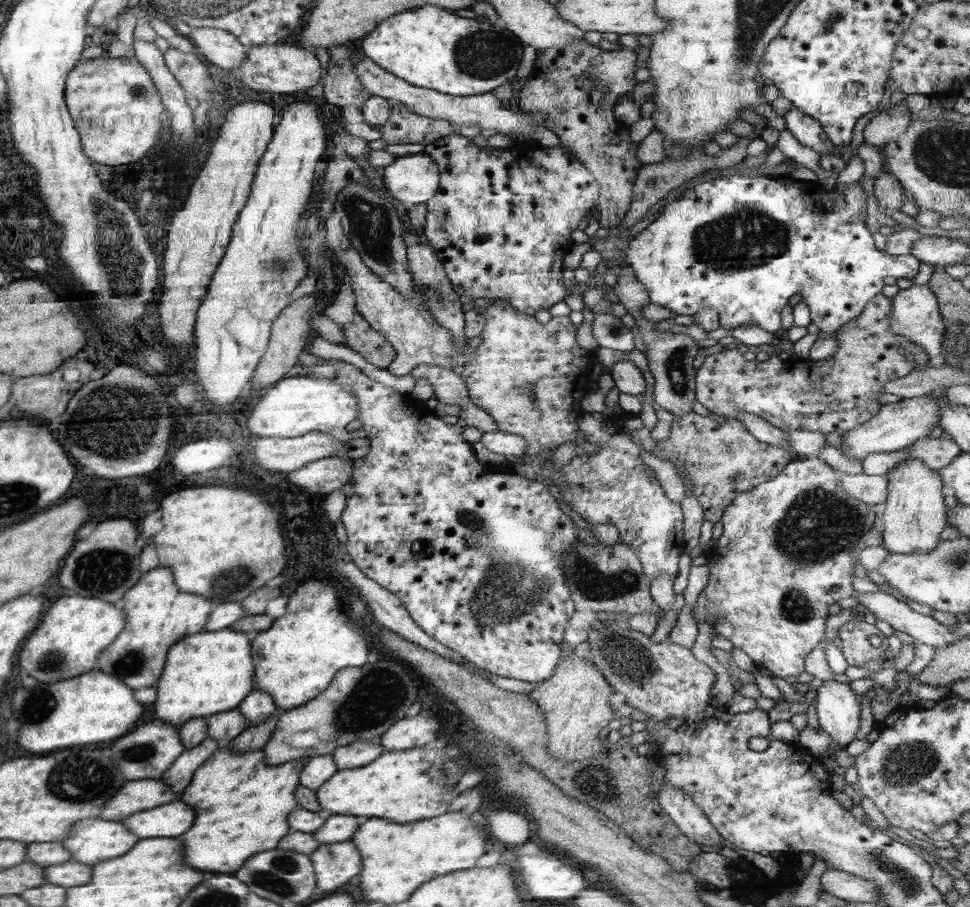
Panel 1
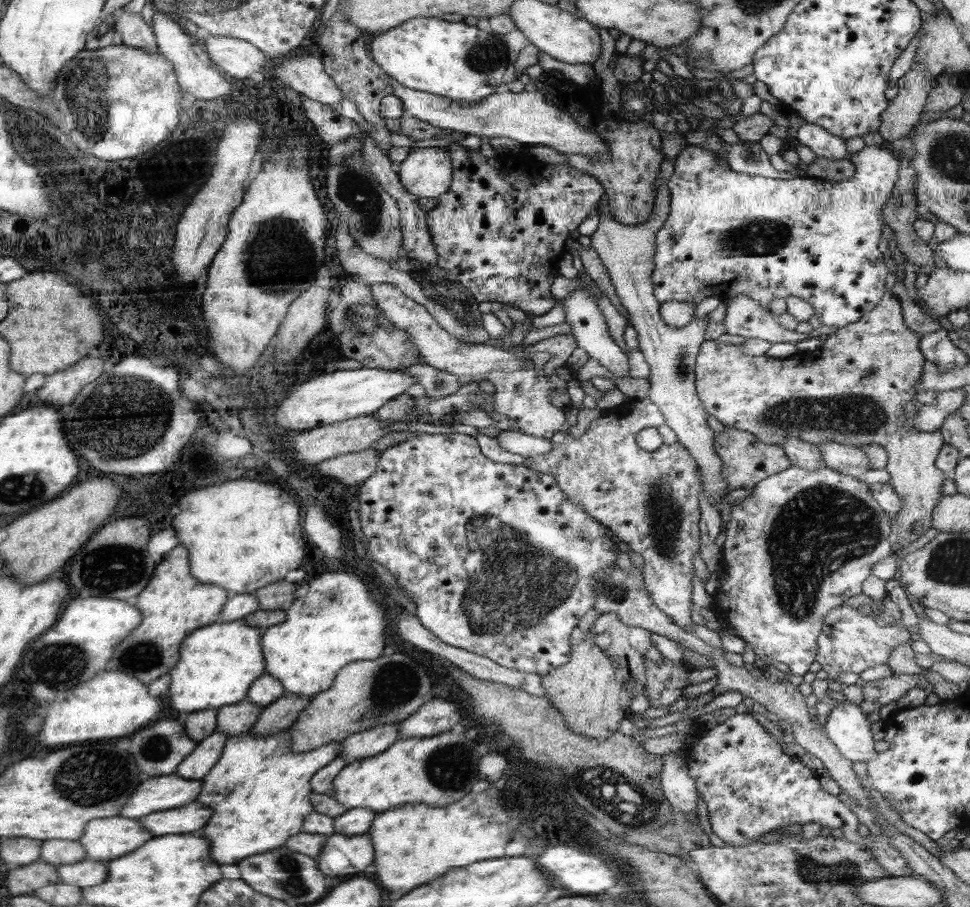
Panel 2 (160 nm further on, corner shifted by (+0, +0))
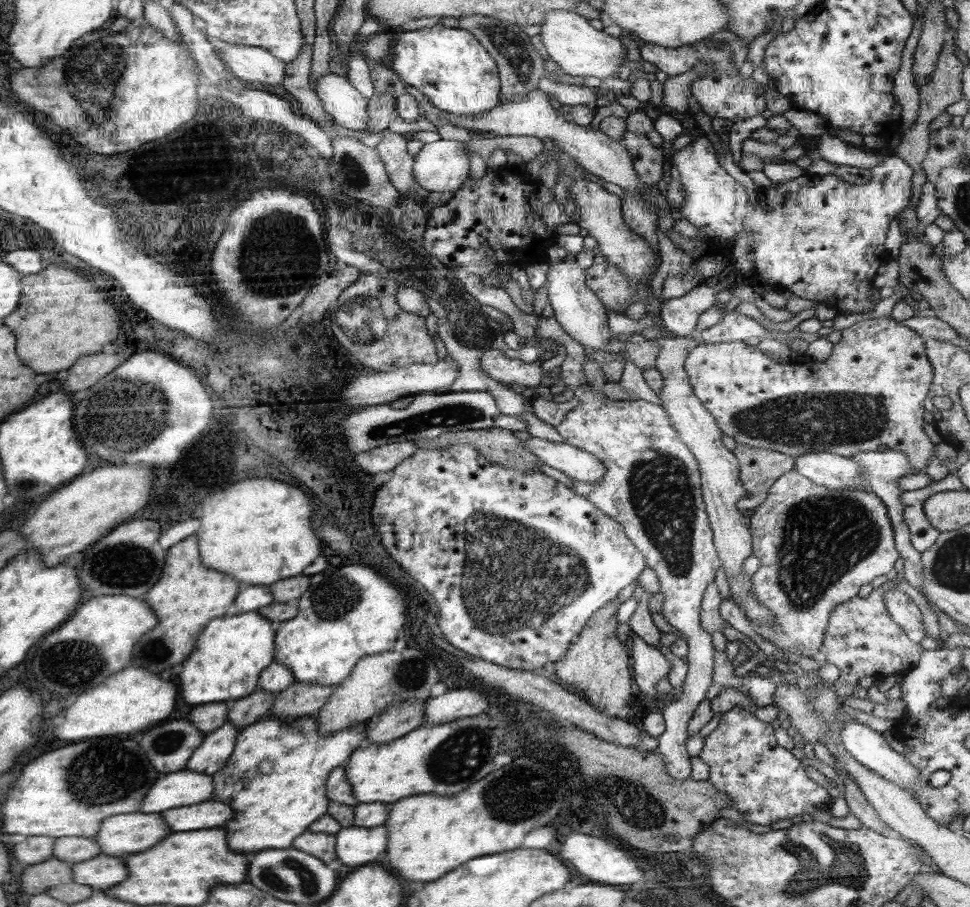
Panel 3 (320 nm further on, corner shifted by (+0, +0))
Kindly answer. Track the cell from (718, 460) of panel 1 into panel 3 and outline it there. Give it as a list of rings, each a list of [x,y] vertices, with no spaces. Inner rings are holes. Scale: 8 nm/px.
[[[738,442],[732,452],[739,460],[739,477],[744,488],[752,498],[760,498],[760,502],[767,497],[772,483],[794,468],[793,457],[775,450],[752,448]]]

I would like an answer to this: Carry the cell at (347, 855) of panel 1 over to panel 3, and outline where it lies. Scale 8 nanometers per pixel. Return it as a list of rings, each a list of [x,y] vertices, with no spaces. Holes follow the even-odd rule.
[[[384,825],[341,828],[335,835],[338,864],[358,868],[364,864],[384,862],[388,842],[388,831]]]

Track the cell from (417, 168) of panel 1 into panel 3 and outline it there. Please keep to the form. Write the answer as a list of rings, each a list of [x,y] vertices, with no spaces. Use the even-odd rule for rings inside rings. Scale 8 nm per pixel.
[[[439,139],[426,143],[423,149],[415,156],[413,171],[418,184],[429,192],[454,192],[465,180],[469,179],[470,157],[464,142]]]

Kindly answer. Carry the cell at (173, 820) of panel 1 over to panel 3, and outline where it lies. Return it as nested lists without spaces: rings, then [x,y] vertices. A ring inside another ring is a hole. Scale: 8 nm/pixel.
[[[214,800],[164,812],[164,820],[168,822],[168,826],[172,826],[174,832],[188,832],[188,830],[222,826],[232,816],[234,816],[232,806],[228,806],[224,802],[214,802]]]

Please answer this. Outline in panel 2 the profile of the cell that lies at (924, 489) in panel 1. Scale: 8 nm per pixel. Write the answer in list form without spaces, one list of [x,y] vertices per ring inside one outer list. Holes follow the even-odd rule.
[[[886,289],[886,292],[884,292],[884,295],[880,298],[880,302],[876,305],[876,308],[864,315],[862,319],[842,328],[838,328],[837,333],[830,334],[826,342],[823,342],[819,349],[816,349],[809,354],[794,355],[793,357],[786,359],[774,359],[768,357],[767,355],[749,356],[747,352],[743,351],[742,348],[738,348],[738,346],[714,340],[706,340],[704,344],[702,344],[702,348],[700,348],[700,352],[698,352],[698,356],[696,358],[695,387],[706,412],[714,416],[714,418],[720,421],[724,427],[746,431],[766,444],[778,445],[785,436],[793,436],[794,438],[799,438],[800,440],[809,442],[813,445],[820,444],[825,440],[830,442],[839,442],[840,444],[850,446],[872,444],[872,442],[874,442],[874,444],[880,444],[882,448],[885,448],[888,455],[888,461],[885,469],[891,476],[891,481],[889,483],[903,500],[901,511],[897,514],[897,516],[895,516],[895,518],[892,519],[894,519],[894,524],[898,524],[896,526],[896,532],[898,532],[898,540],[904,548],[904,546],[908,546],[908,544],[915,541],[922,536],[922,534],[932,528],[932,511],[934,510],[938,499],[942,496],[942,483],[946,478],[950,477],[951,474],[942,472],[942,470],[936,468],[935,465],[936,457],[945,443],[941,433],[939,431],[926,433],[914,430],[912,426],[908,426],[908,418],[906,418],[906,414],[904,414],[904,404],[915,400],[915,394],[919,392],[915,386],[917,386],[920,382],[924,364],[927,361],[920,351],[920,336],[906,326],[902,311],[900,300],[898,300],[892,292],[889,292],[889,290]]]

